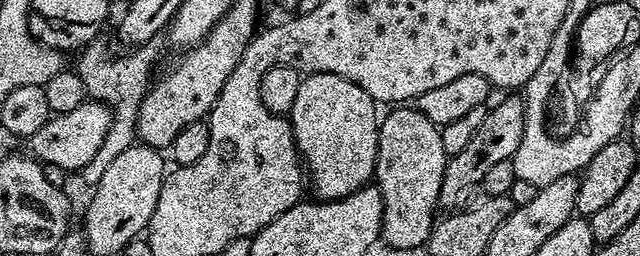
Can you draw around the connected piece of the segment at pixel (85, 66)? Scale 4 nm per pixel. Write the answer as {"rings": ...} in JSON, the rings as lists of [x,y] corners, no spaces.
{"rings":[[[158,39],[150,40],[139,47],[124,51],[124,56],[110,56],[99,42],[92,42],[78,53],[79,65],[77,71],[81,82],[85,86],[87,96],[92,100],[106,104],[111,109],[111,125],[105,133],[105,138],[97,150],[97,155],[89,161],[89,166],[81,170],[81,177],[87,186],[94,186],[105,174],[107,167],[117,159],[122,152],[129,150],[129,146],[136,143],[135,127],[137,126],[137,114],[139,106],[152,83],[151,67],[159,56]]]}

